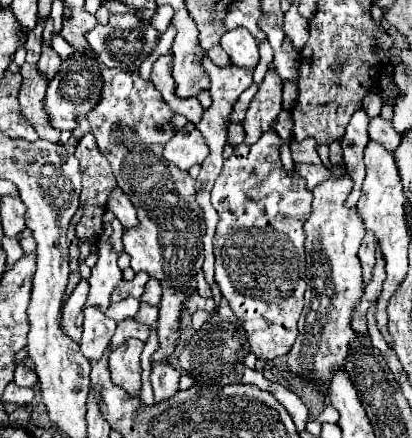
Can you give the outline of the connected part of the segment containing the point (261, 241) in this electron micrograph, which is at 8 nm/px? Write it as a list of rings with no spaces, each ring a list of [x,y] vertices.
[[[267,131],[253,145],[245,145],[245,143],[237,145],[233,149],[233,155],[229,159],[225,159],[223,171],[217,177],[215,187],[211,191],[211,203],[213,203],[215,211],[219,213],[219,225],[217,225],[217,233],[215,233],[215,239],[213,239],[213,245],[215,245],[215,281],[217,281],[223,297],[229,301],[231,309],[235,311],[235,315],[243,321],[245,331],[247,331],[247,341],[251,345],[251,351],[259,359],[267,359],[267,361],[285,355],[291,349],[291,345],[295,343],[295,339],[297,339],[297,321],[299,321],[301,311],[303,311],[303,293],[305,293],[305,247],[303,247],[305,233],[303,233],[303,223],[311,215],[311,201],[313,201],[313,193],[307,189],[305,179],[299,177],[299,175],[287,175],[283,171],[283,165],[279,161],[279,143],[281,143],[279,135],[275,131]]]

